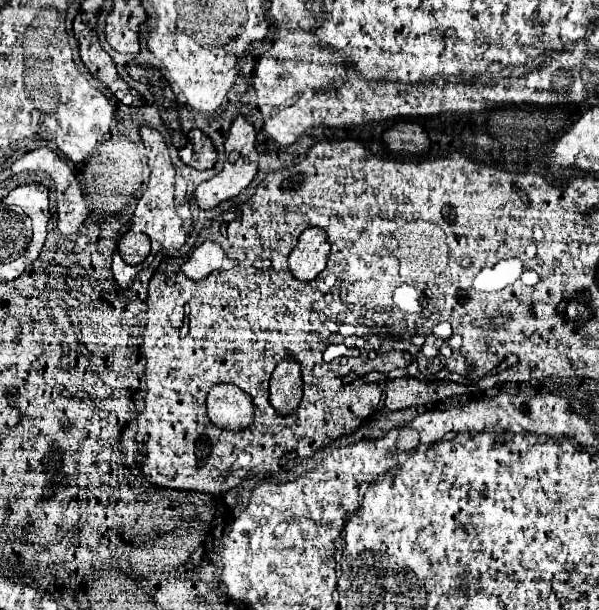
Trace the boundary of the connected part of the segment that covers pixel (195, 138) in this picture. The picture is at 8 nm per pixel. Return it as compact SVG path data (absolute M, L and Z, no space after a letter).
M192 129L186 135L186 145L178 151L178 157L194 169L210 169L216 163L216 149L212 145L212 141L200 131L200 129Z

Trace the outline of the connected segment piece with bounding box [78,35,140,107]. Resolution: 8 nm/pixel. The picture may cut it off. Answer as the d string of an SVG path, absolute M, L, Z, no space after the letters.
M88 35L82 37L80 41L80 57L82 63L86 65L86 69L98 79L102 81L116 97L118 101L122 101L124 105L140 105L140 93L136 89L132 89L116 71L110 55L100 47L98 37L96 35Z

